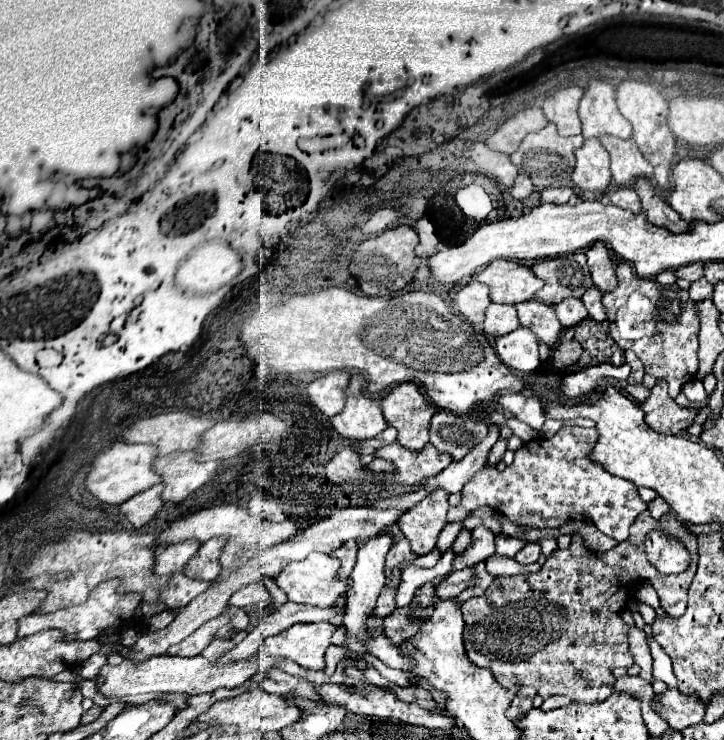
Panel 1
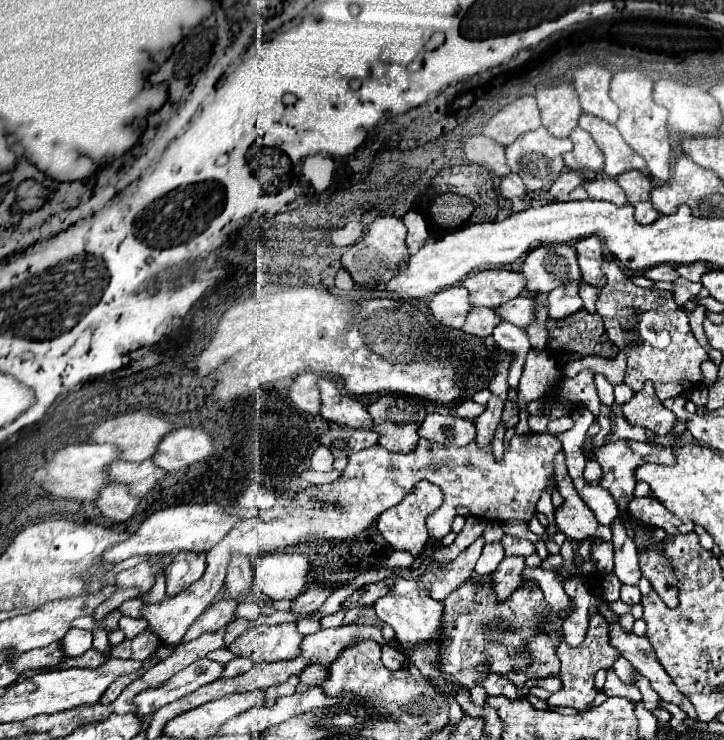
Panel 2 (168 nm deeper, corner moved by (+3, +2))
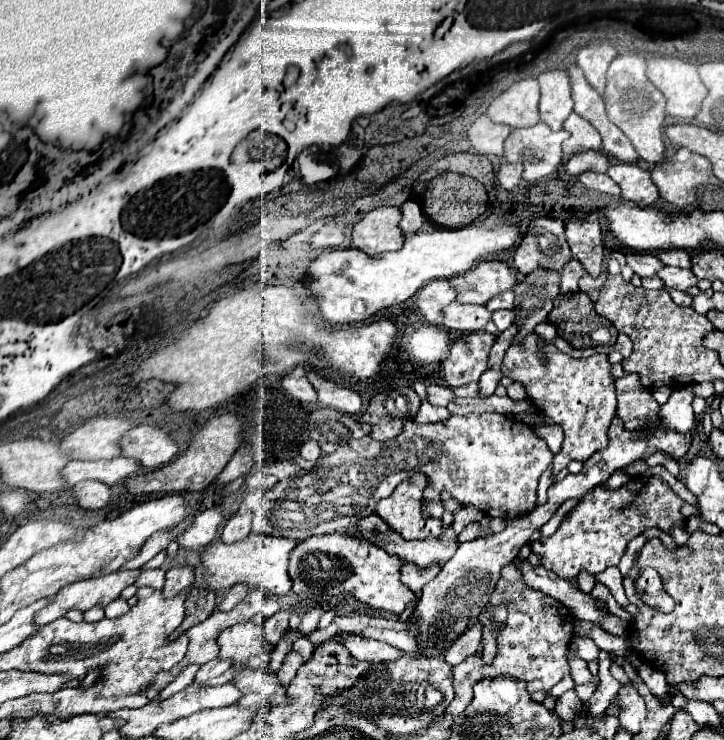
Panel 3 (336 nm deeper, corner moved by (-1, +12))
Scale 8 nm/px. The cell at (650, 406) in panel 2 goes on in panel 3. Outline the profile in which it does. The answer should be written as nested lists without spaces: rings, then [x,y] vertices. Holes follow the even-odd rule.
[[[626,374],[614,380],[618,394],[618,410],[616,416],[624,422],[626,430],[636,430],[646,424],[646,420],[658,418],[658,402],[652,394],[638,382],[638,376]]]

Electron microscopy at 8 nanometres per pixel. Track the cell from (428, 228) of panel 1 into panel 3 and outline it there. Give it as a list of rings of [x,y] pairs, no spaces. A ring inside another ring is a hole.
[[[408,200],[402,204],[402,220],[400,220],[400,228],[404,234],[414,234],[420,230],[422,222],[424,222],[424,212],[420,208],[418,202]]]

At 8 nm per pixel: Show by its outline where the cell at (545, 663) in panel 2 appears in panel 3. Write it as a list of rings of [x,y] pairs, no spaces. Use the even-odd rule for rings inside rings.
[[[508,564],[506,568],[502,568],[502,576],[488,602],[488,612],[492,612],[492,608],[500,604],[508,608],[508,618],[502,624],[502,628],[494,632],[496,646],[498,646],[496,658],[492,660],[492,664],[484,664],[482,646],[480,646],[476,656],[470,656],[470,660],[464,660],[462,664],[452,668],[456,698],[446,710],[446,714],[450,716],[460,714],[472,700],[472,686],[482,678],[492,678],[494,672],[496,676],[510,674],[512,678],[526,682],[526,690],[532,694],[536,690],[548,692],[570,670],[566,660],[566,650],[572,640],[574,624],[570,620],[568,610],[562,604],[558,604],[558,600],[546,596],[540,590],[528,588],[522,580],[522,574],[512,564]]]

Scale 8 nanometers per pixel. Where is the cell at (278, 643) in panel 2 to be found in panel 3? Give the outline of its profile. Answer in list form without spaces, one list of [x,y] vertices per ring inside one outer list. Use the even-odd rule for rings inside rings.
[[[242,622],[218,634],[218,658],[232,660],[244,668],[264,668],[270,660],[272,648],[264,640],[262,628],[254,622]]]

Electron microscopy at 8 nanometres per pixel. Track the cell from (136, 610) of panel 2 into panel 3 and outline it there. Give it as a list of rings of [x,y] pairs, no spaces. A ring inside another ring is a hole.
[[[162,568],[142,571],[142,573],[138,576],[135,585],[138,588],[150,586],[161,590],[165,583],[165,574],[166,571]]]

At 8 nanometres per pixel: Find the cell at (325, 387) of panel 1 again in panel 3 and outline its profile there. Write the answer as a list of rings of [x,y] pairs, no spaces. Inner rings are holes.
[[[296,366],[294,370],[290,370],[286,376],[282,376],[280,384],[282,384],[282,388],[284,388],[292,398],[296,398],[296,400],[300,400],[300,402],[310,402],[310,400],[316,402],[316,390],[314,390],[312,384],[308,382],[304,366]],[[284,378],[292,378],[292,380],[284,382]]]

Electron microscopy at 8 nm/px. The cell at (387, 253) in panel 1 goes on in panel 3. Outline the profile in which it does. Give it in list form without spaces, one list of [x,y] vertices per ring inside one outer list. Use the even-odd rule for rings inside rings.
[[[382,206],[368,212],[352,230],[352,244],[372,256],[402,248],[404,234],[398,228],[402,214],[398,208]]]

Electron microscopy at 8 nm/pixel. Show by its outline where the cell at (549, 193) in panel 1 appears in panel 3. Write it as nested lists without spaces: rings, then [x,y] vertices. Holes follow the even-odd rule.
[[[586,150],[586,152],[580,152],[580,154],[574,154],[568,164],[566,164],[566,172],[570,172],[572,176],[578,176],[586,170],[592,170],[592,172],[606,172],[610,166],[610,160],[606,154],[600,154],[600,152],[594,152],[594,150]]]

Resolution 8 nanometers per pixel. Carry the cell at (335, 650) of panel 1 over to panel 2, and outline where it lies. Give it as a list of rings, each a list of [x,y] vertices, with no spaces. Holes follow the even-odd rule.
[[[312,664],[310,668],[306,668],[300,674],[300,682],[302,684],[322,684],[326,678],[328,678],[328,668],[318,666],[318,664]]]

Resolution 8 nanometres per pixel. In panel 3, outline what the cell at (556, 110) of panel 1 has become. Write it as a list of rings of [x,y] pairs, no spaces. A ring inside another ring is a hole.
[[[548,70],[538,76],[540,80],[540,120],[548,124],[552,130],[560,130],[568,114],[572,112],[572,96],[570,96],[570,80],[564,70]]]

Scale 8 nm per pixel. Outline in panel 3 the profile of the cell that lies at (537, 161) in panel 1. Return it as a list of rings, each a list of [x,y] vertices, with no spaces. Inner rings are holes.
[[[544,122],[528,128],[512,130],[504,144],[504,158],[524,166],[522,178],[532,182],[554,172],[562,162],[562,142],[570,134],[566,130],[550,130]]]

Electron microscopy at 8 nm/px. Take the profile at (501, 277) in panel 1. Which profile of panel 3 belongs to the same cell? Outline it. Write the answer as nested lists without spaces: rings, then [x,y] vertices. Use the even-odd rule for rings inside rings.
[[[484,260],[478,262],[470,272],[450,278],[454,290],[458,290],[456,302],[462,304],[486,304],[492,296],[510,290],[516,284],[516,276],[510,272],[506,262]]]

